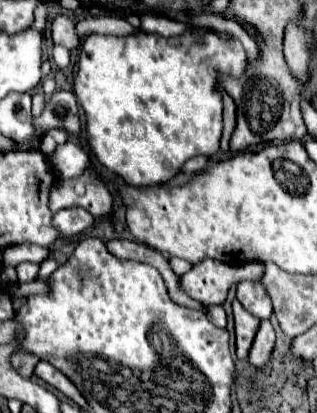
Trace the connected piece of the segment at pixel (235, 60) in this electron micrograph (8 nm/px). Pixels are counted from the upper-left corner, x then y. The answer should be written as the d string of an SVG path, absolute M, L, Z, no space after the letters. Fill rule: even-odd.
M136 33L130 37L90 35L82 43L78 73L74 77L74 93L86 115L84 137L86 145L73 142L59 144L54 151L54 169L60 179L78 177L88 167L88 153L102 167L110 169L128 185L160 185L168 183L182 165L196 155L214 155L220 149L222 135L222 97L216 89L218 73L240 77L246 67L246 53L238 39L224 41L212 33L194 37L190 47L190 33L164 39L152 33Z

